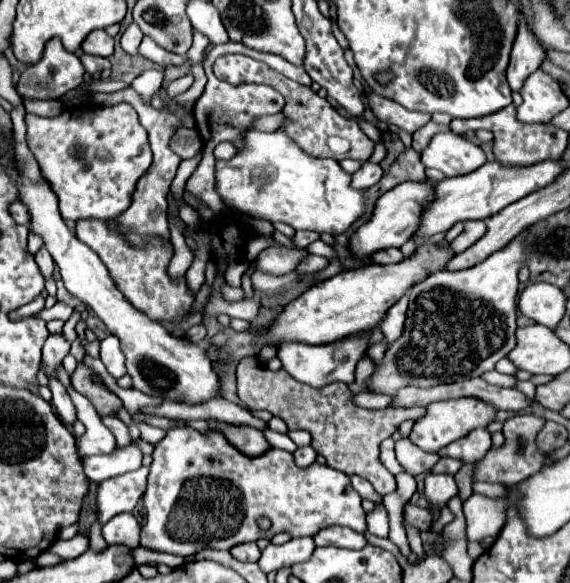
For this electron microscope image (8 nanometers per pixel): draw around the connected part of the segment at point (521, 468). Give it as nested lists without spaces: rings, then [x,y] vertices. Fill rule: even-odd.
[[[526,413],[526,415],[514,415],[504,421],[504,443],[500,447],[492,447],[484,459],[474,463],[474,481],[486,481],[486,483],[502,483],[502,485],[514,485],[518,481],[528,479],[532,473],[540,471],[542,465],[548,461],[550,453],[542,453],[536,447],[536,435],[544,427],[544,419]]]

